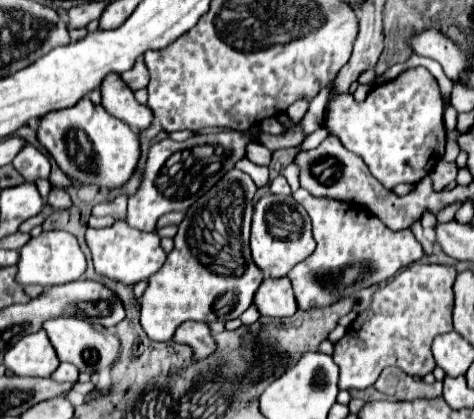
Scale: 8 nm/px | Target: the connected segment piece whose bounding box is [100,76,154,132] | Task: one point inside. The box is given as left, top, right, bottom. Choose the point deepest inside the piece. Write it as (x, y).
(117, 98)

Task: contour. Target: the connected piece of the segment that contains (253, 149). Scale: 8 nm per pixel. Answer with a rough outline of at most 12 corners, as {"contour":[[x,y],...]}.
{"contour":[[250,144],[246,158],[268,166],[272,150],[262,144]]}

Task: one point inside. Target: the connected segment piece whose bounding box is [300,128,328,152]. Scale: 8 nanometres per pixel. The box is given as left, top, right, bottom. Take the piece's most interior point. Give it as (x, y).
(312, 140)

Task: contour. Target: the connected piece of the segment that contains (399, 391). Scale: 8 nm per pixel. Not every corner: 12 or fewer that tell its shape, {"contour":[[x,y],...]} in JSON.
{"contour":[[384,368],[374,388],[392,400],[436,398],[443,380],[424,384]]}

